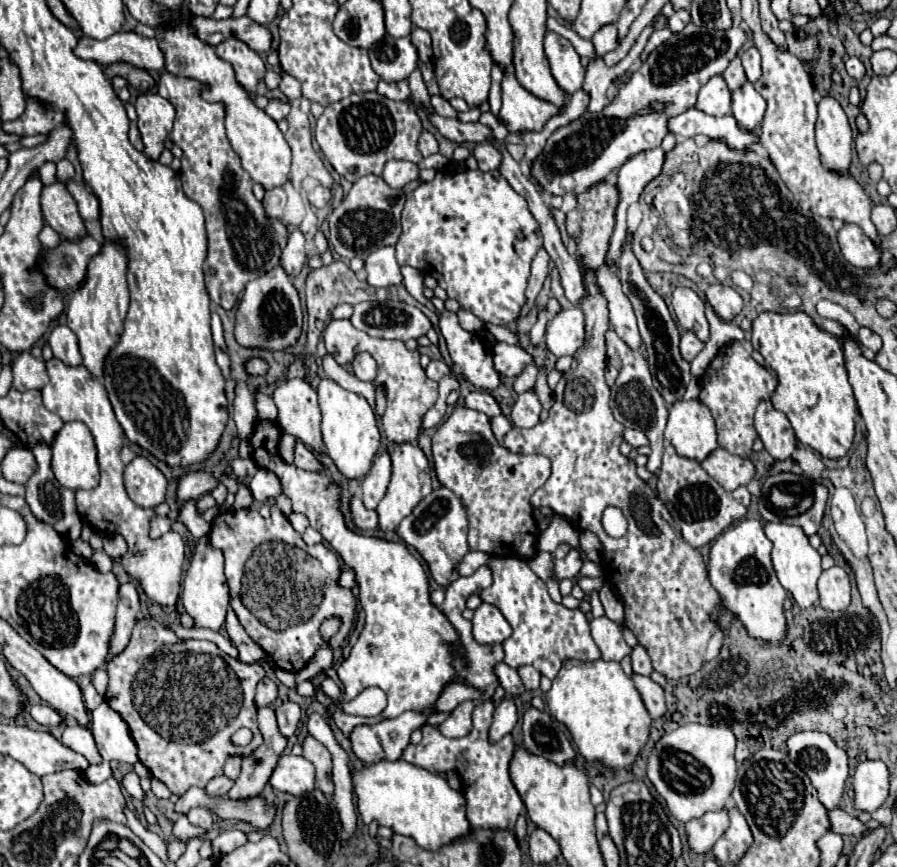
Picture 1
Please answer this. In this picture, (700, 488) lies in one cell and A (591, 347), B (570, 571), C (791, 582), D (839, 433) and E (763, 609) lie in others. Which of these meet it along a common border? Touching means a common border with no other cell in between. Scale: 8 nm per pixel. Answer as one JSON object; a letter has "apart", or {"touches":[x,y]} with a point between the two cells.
{"A":{"touches":[675,522]},"B":"apart","C":"apart","D":"apart","E":{"touches":[730,526]}}

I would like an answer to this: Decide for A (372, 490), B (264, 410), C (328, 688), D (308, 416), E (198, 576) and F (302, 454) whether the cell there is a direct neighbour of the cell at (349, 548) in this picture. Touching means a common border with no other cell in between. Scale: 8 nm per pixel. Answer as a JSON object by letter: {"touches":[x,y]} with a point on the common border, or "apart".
{"A":"apart","B":{"touches":[267,418]},"C":{"touches":[342,692]},"D":{"touches":[279,427]},"E":"apart","F":{"touches":[306,470]}}

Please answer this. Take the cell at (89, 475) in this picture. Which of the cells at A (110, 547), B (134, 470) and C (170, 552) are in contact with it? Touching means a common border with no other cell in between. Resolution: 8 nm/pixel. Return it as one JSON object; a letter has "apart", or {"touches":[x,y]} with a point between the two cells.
{"A":"apart","B":"apart","C":{"touches":[96,452]}}

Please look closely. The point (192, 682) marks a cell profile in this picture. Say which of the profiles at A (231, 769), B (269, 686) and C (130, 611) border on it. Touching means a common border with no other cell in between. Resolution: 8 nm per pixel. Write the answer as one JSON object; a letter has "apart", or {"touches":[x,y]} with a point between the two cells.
{"A":{"touches":[227,759]},"B":{"touches":[255,692]},"C":{"touches":[130,637]}}

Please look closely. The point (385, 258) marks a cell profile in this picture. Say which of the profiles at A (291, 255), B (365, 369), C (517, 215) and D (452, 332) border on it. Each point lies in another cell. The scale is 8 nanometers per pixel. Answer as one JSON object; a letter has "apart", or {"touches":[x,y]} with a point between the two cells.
{"A":"apart","B":"apart","C":{"touches":[395,256]},"D":"apart"}

